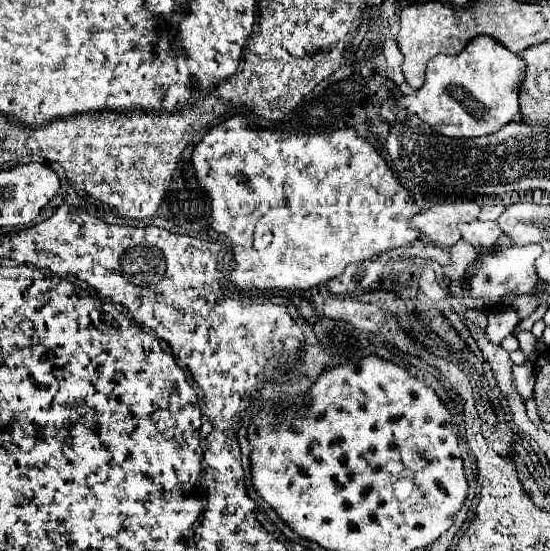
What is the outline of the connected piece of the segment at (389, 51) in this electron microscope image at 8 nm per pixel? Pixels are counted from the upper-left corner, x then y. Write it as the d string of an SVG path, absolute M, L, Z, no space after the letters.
M389 37L383 45L383 55L387 59L387 77L391 81L395 81L397 85L403 85L403 73L401 73L401 63L403 63L403 55L397 47L397 41L393 37Z

